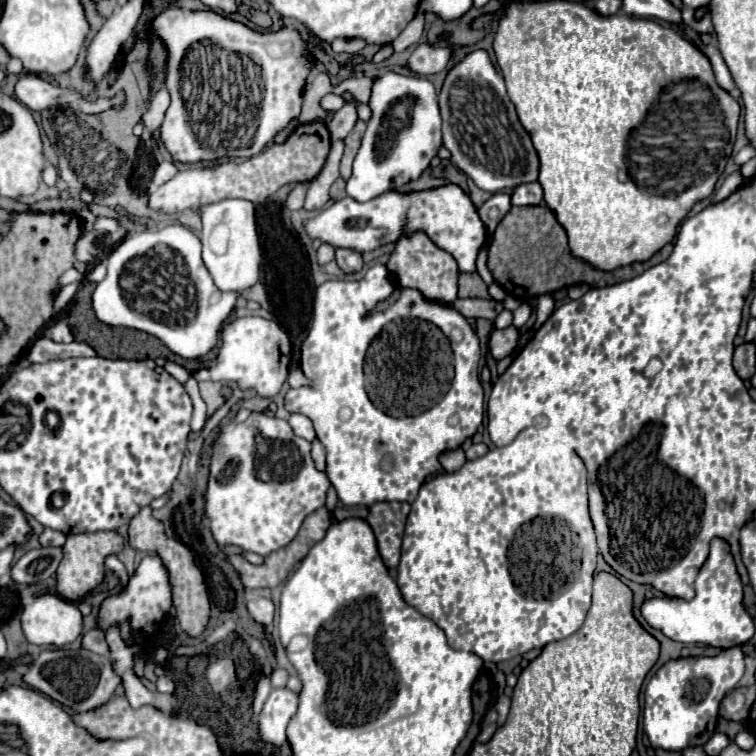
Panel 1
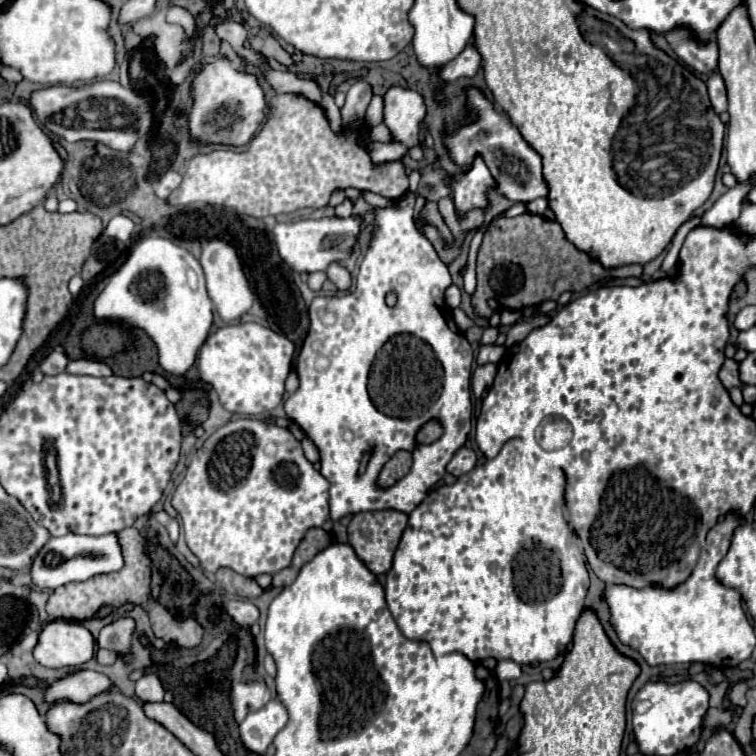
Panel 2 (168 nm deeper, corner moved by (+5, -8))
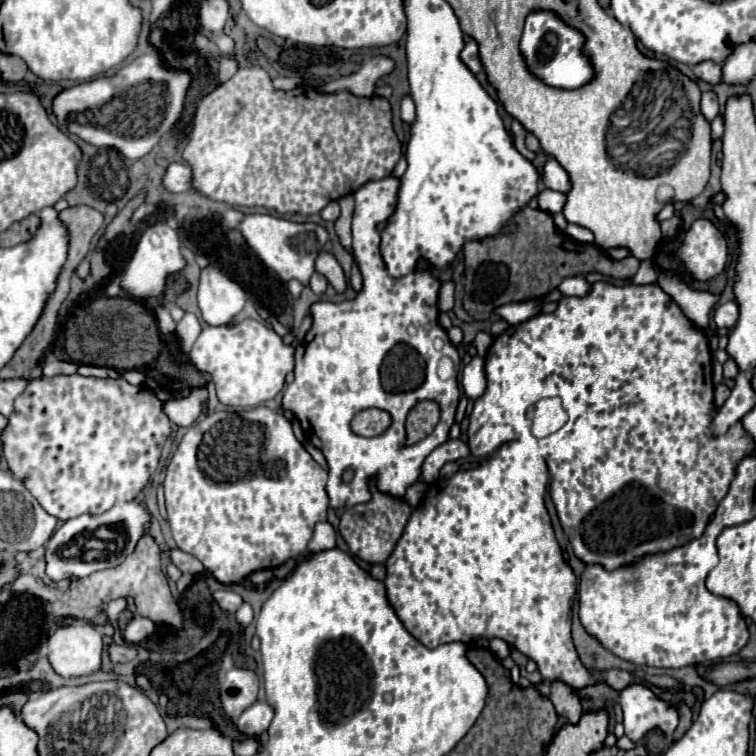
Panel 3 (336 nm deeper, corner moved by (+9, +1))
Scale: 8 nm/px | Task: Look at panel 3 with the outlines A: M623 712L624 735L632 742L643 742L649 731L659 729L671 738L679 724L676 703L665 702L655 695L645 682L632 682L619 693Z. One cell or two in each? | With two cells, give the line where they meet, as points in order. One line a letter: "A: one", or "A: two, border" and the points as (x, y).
A: one

